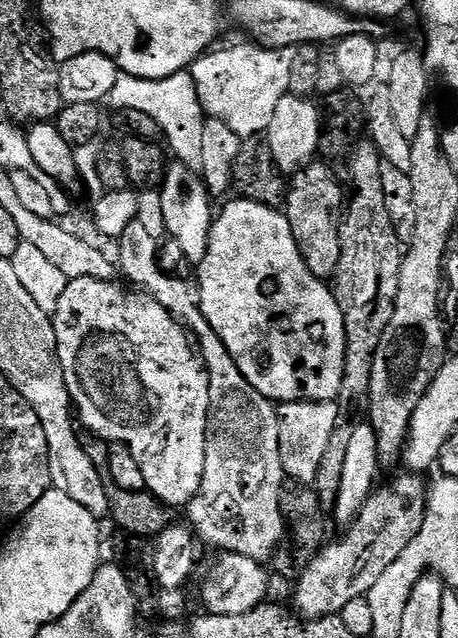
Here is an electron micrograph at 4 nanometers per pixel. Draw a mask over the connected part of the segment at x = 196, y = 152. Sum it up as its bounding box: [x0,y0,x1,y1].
[108,71,206,169]

